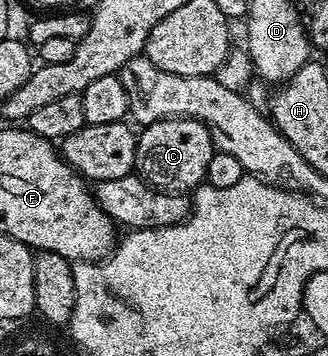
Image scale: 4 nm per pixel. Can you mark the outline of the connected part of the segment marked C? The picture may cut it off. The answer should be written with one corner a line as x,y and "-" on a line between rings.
166,118
142,127
135,139
135,170
158,190
191,192
204,185
209,160
216,154
209,128
195,118

